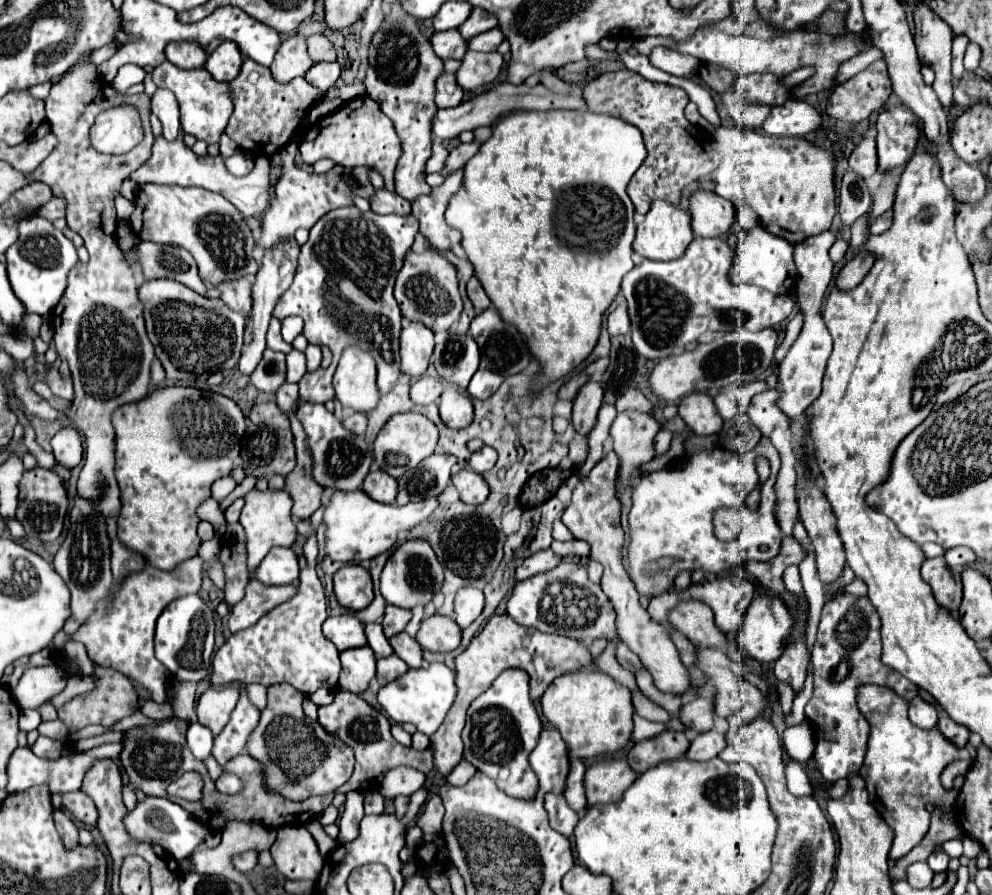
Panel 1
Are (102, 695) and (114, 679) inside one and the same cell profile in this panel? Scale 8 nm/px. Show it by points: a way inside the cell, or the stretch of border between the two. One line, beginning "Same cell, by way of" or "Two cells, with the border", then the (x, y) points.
Same cell, by way of (104, 684)

